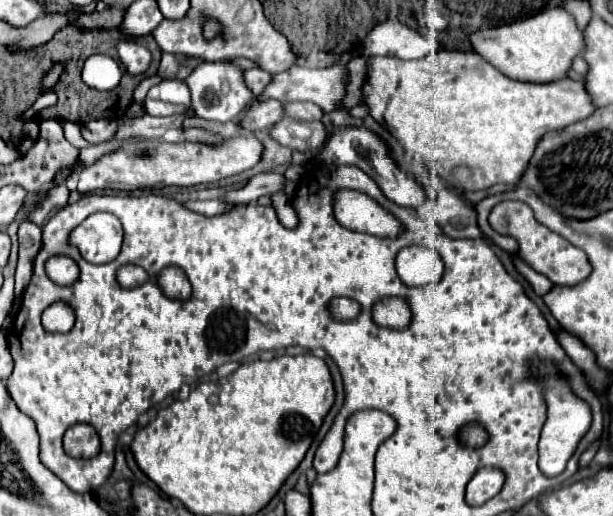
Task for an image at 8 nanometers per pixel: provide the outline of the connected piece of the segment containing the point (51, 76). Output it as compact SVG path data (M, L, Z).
M56 63L56 65L54 65L54 67L44 75L44 83L42 83L42 85L44 85L46 89L48 89L48 87L54 87L54 85L58 83L58 79L60 79L62 71L64 71L64 67L62 67L60 63Z

